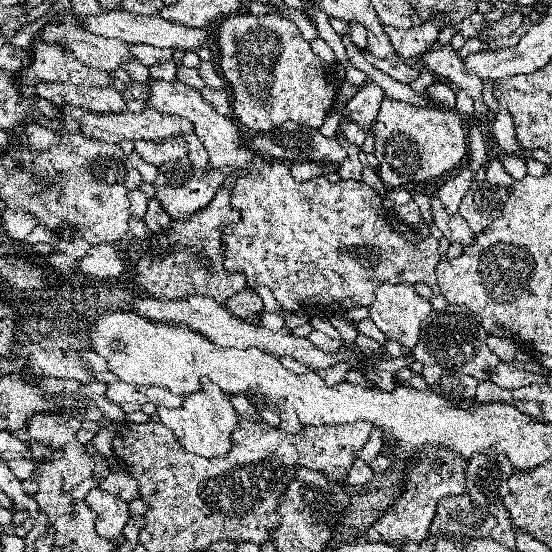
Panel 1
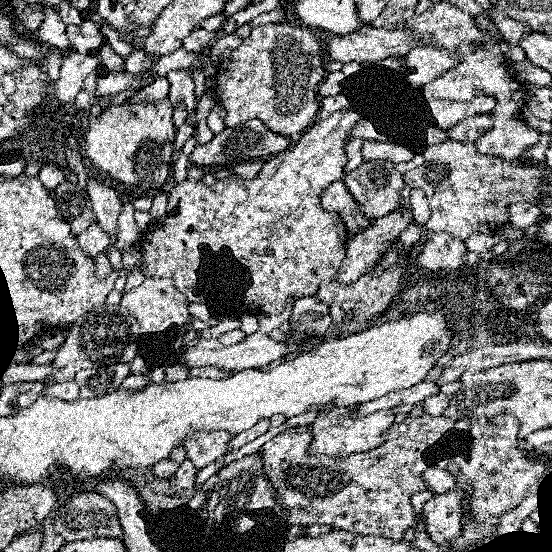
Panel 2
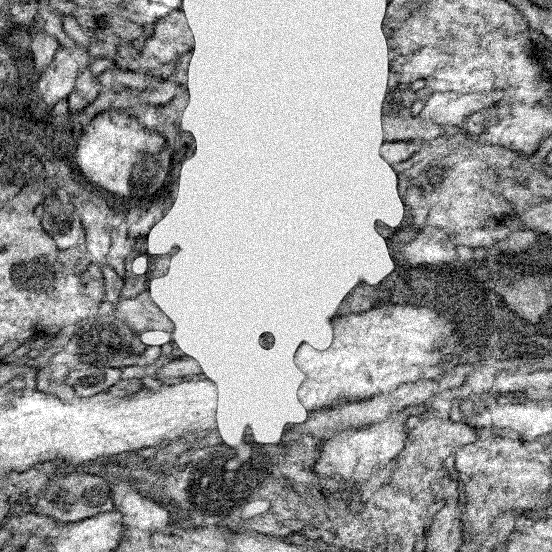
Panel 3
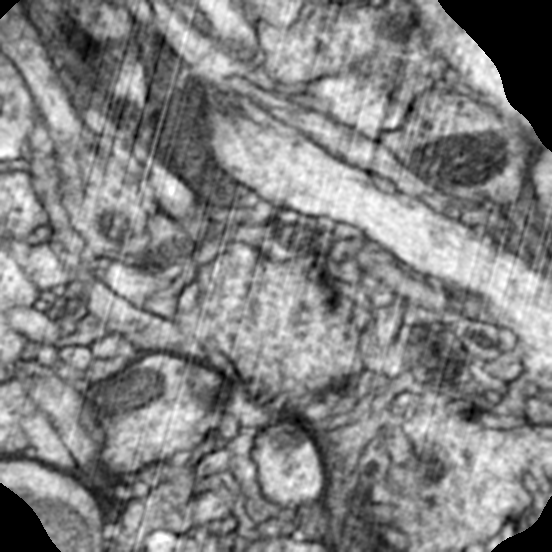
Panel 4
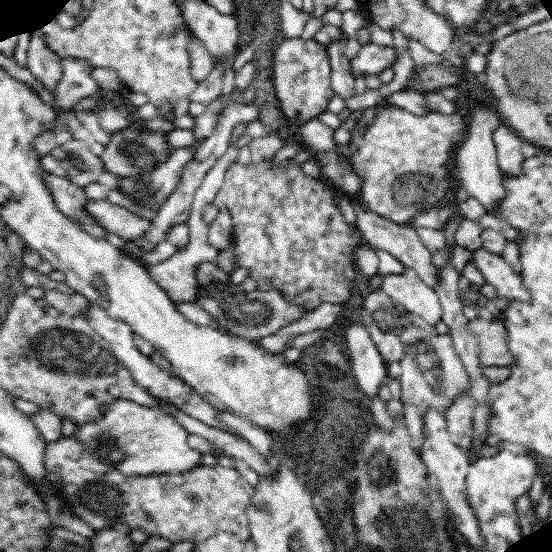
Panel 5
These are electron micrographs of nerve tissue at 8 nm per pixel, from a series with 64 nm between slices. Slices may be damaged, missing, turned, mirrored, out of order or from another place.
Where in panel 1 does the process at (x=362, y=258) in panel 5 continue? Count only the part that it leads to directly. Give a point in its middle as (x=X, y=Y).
(x=172, y=255)

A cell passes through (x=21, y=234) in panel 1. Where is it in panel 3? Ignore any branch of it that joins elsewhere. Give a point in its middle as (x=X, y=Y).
(x=518, y=195)

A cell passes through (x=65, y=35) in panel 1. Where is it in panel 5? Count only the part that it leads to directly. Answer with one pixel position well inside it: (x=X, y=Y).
(x=497, y=271)

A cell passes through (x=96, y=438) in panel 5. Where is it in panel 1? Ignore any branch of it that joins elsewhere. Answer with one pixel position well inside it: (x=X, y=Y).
(x=204, y=425)

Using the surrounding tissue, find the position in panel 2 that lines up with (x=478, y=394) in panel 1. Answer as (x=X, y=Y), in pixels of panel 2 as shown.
(x=76, y=392)

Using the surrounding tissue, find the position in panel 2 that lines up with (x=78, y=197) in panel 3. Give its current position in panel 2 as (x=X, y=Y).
(x=89, y=185)

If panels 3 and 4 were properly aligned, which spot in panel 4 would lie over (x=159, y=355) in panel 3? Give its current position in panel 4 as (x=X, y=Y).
(x=410, y=311)

